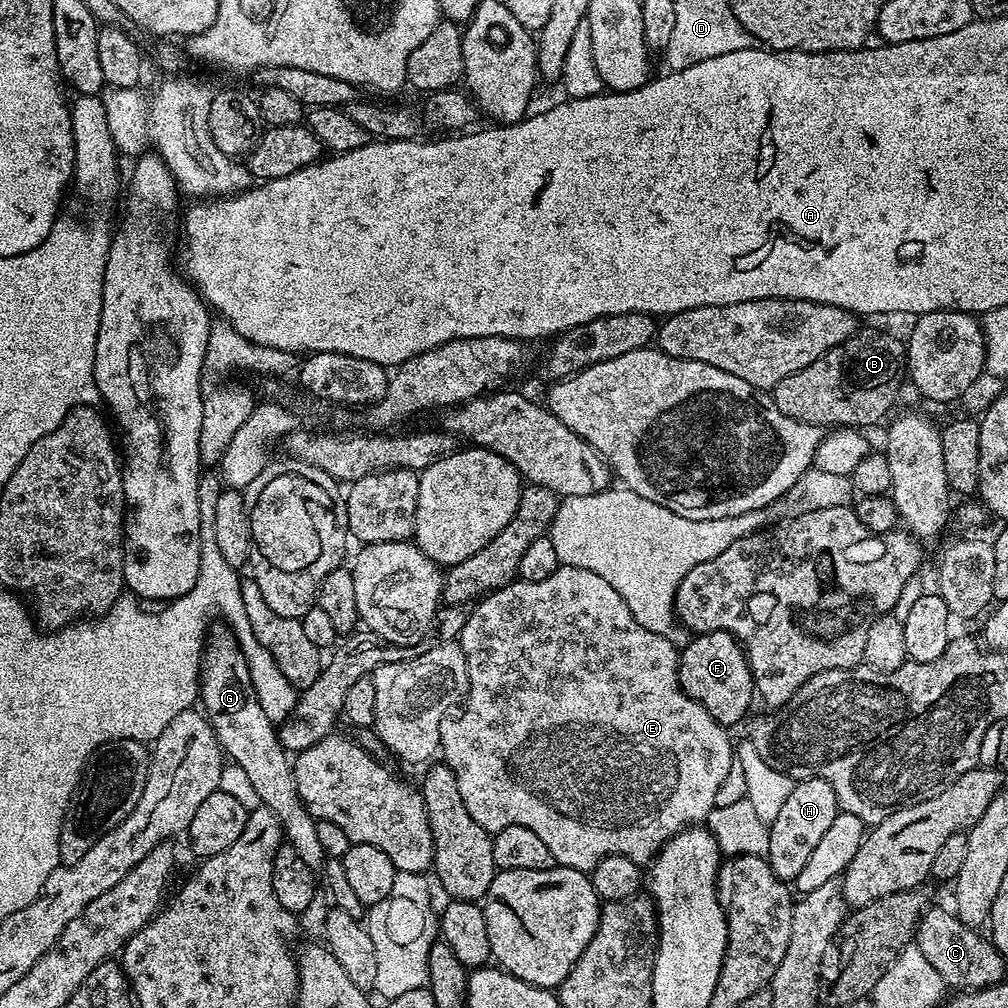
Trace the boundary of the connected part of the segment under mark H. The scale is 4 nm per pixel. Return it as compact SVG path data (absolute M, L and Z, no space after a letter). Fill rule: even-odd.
M822 778L795 781L781 813L769 825L769 849L765 857L776 877L785 882L795 881L838 812L837 796L830 782Z

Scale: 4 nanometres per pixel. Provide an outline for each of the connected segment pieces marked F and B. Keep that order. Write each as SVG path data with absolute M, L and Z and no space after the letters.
M702 632L689 639L680 652L680 684L686 695L704 704L710 714L714 714L716 721L725 726L738 723L747 714L752 700L754 704L756 684L752 681L752 667L748 664L748 655L744 653L744 647L739 640L728 632Z
M857 331L856 335L843 340L838 346L826 350L810 366L802 366L794 374L782 378L770 393L778 410L795 420L817 426L841 426L844 428L866 429L867 424L876 424L896 404L900 383L906 380L906 344L903 339L891 336L888 332Z

